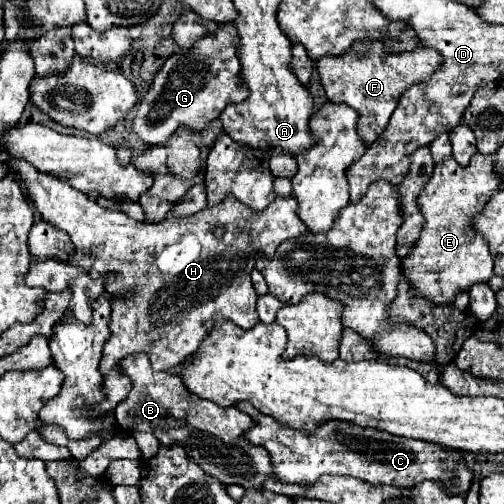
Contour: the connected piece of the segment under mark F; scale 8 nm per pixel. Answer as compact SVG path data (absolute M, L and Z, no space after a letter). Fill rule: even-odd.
M373 41L355 43L343 57L323 57L319 59L317 69L329 101L345 103L359 113L357 131L369 147L379 139L381 131L385 131L389 117L399 103L399 95L403 95L403 91L415 83L427 83L427 77L439 69L439 63L443 63L443 57L431 47L421 45L411 53L407 51L397 55L383 55L383 43Z

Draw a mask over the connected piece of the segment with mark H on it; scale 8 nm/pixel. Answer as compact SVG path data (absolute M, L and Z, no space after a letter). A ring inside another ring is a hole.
M9 159L9 167L23 179L31 201L39 209L45 221L53 223L57 229L67 231L75 249L83 253L95 255L95 265L91 267L89 275L93 279L105 277L107 283L103 287L107 293L115 297L111 303L111 339L105 343L103 357L101 357L101 369L99 373L103 375L103 393L107 395L107 401L101 403L97 409L101 415L109 415L115 411L115 407L127 397L131 389L131 379L119 371L119 361L125 359L131 353L147 353L149 361L155 371L171 369L177 367L187 355L193 355L197 347L203 341L203 335L207 335L213 327L213 315L223 315L227 321L233 321L241 329L251 329L255 327L257 313L255 313L255 303L257 303L257 293L251 283L251 271L255 269L257 255L265 259L273 259L277 247L291 239L309 233L305 223L297 217L297 201L295 197L277 197L263 213L255 213L247 209L247 205L239 203L235 197L227 197L223 203L215 207L207 207L205 211L199 211L191 217L183 219L165 219L159 223L139 223L121 211L113 209L101 209L95 201L93 195L75 191L69 181L61 181L53 175L39 173L33 165L29 165L23 159ZM223 227L225 233L221 237L213 237L213 229Z

